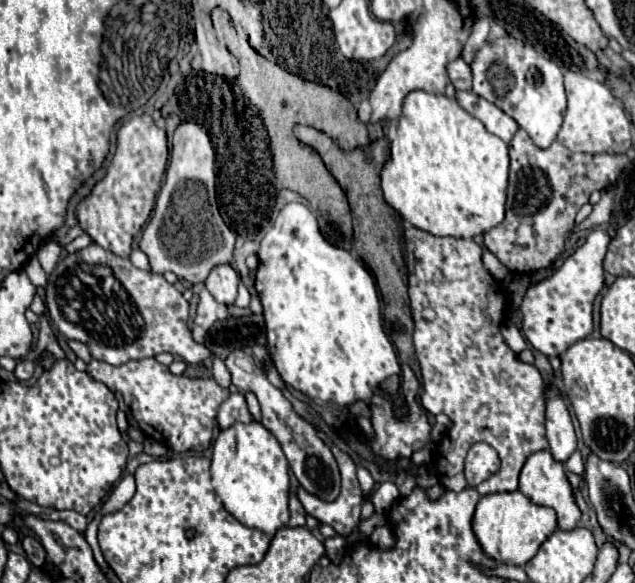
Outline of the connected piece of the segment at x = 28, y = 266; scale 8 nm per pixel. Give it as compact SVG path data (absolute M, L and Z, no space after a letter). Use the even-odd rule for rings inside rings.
M32 256L32 258L24 264L24 272L28 274L28 278L32 280L34 286L46 286L46 272L44 272L44 268L40 266L40 262L38 262L36 256Z

